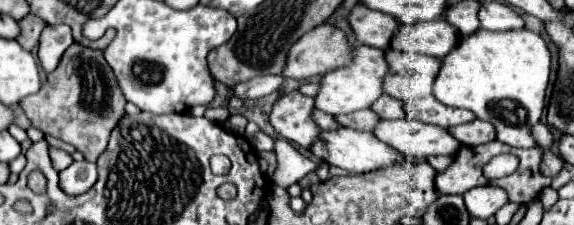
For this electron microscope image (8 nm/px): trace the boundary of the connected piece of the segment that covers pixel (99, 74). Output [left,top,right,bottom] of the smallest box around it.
[19,44,125,162]

